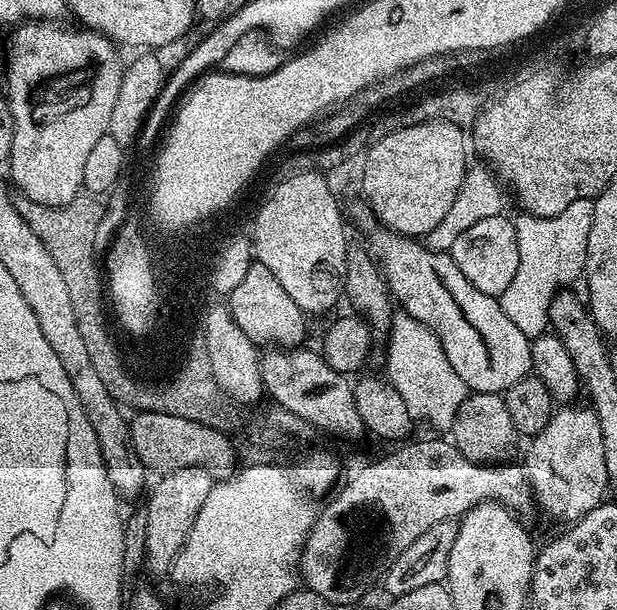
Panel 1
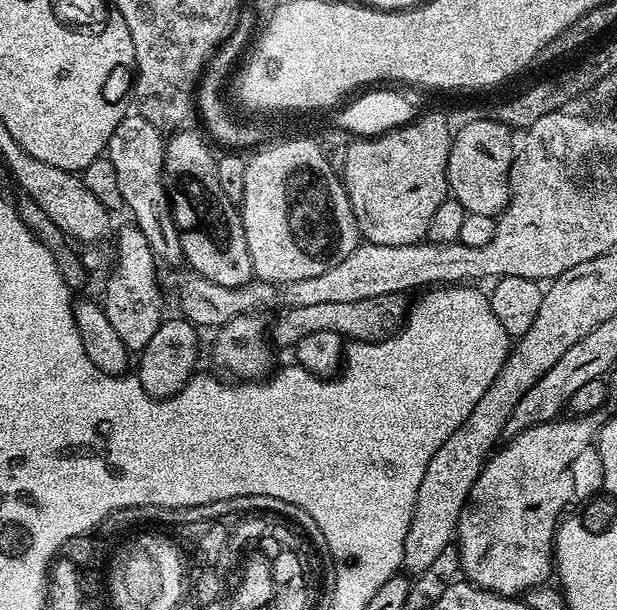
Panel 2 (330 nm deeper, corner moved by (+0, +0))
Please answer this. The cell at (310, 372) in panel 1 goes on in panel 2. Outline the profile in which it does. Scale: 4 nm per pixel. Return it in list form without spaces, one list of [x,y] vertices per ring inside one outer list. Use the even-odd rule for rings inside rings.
[[[181,130],[167,137],[164,145],[164,189],[168,191],[168,200],[172,204],[172,217],[176,229],[180,231],[180,241],[184,251],[187,267],[197,276],[210,282],[218,282],[218,286],[237,288],[249,284],[254,278],[250,246],[246,246],[246,230],[242,226],[237,205],[222,194],[222,186],[218,183],[217,157],[208,153],[209,141],[199,131]]]

